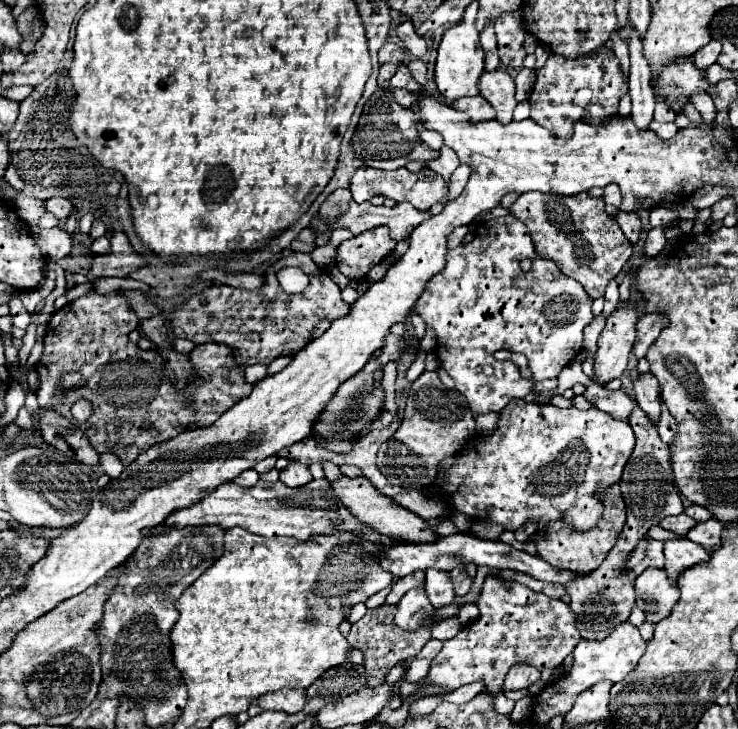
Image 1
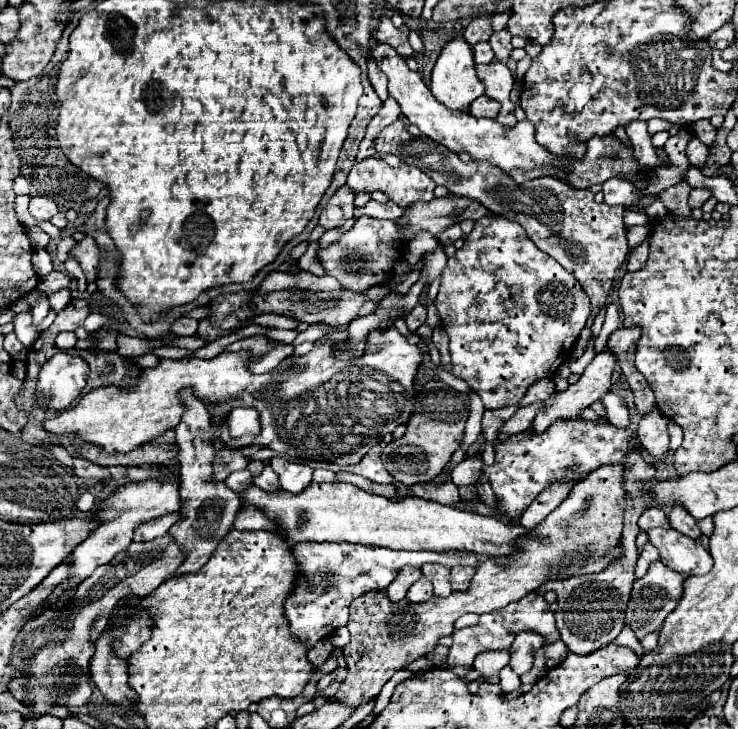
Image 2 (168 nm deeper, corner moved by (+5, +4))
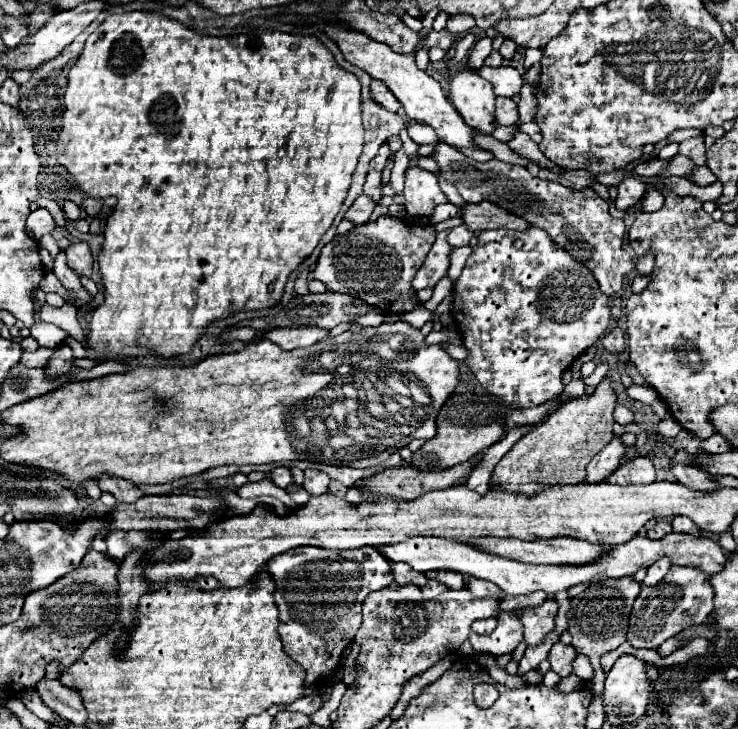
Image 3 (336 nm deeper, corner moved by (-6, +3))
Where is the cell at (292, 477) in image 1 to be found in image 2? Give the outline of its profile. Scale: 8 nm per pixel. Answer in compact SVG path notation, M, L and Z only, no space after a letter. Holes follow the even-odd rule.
M273 457L269 461L269 465L279 475L281 487L289 493L295 493L295 495L301 493L313 479L313 469L309 465L303 465L303 463L293 463L293 461L287 461L283 457Z

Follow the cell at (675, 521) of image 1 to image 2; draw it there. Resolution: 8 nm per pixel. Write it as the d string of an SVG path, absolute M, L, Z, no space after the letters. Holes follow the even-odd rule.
M653 507L653 509L643 511L643 515L639 517L639 529L641 531L647 531L651 527L669 527L667 515L659 507Z

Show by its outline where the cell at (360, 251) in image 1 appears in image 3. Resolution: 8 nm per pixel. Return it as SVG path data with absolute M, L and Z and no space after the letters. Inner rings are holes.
M380 216L376 222L356 226L326 244L316 262L314 278L324 282L328 290L366 300L384 314L410 312L414 308L414 292L410 282L430 252L430 232L434 244L434 226L404 224L398 218Z

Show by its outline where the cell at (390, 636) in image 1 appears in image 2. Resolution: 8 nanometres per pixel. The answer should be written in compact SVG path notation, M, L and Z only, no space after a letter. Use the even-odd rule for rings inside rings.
M611 463L611 465L603 465L599 469L595 469L593 473L589 473L583 481L579 481L571 495L543 521L539 523L533 531L531 537L521 539L521 549L517 555L509 557L511 565L497 565L493 559L485 559L469 589L463 593L453 591L449 597L431 597L425 603L409 603L407 599L401 599L397 603L397 613L393 611L393 603L389 601L389 597L385 595L385 591L367 591L365 595L357 597L351 603L351 619L347 623L347 629L351 633L351 641L343 647L343 657L347 661L347 677L341 683L339 691L331 697L331 701L341 701L349 707L359 707L371 699L375 699L381 691L381 687L393 677L395 671L405 669L411 661L425 657L427 653L431 653L437 645L439 639L445 635L453 633L453 623L457 621L457 617L465 615L465 613L491 613L497 611L509 603L513 603L515 599L521 599L523 595L535 591L541 583L547 581L547 575L553 573L553 569L557 569L557 559L561 559L561 555L567 553L575 553L575 551L585 551L585 547L593 553L593 555L605 555L609 549L613 549L619 539L621 539L621 529L623 529L623 513L625 513L625 489L623 489L623 475L625 475L625 463ZM591 497L591 505L583 511L585 507L585 499Z

